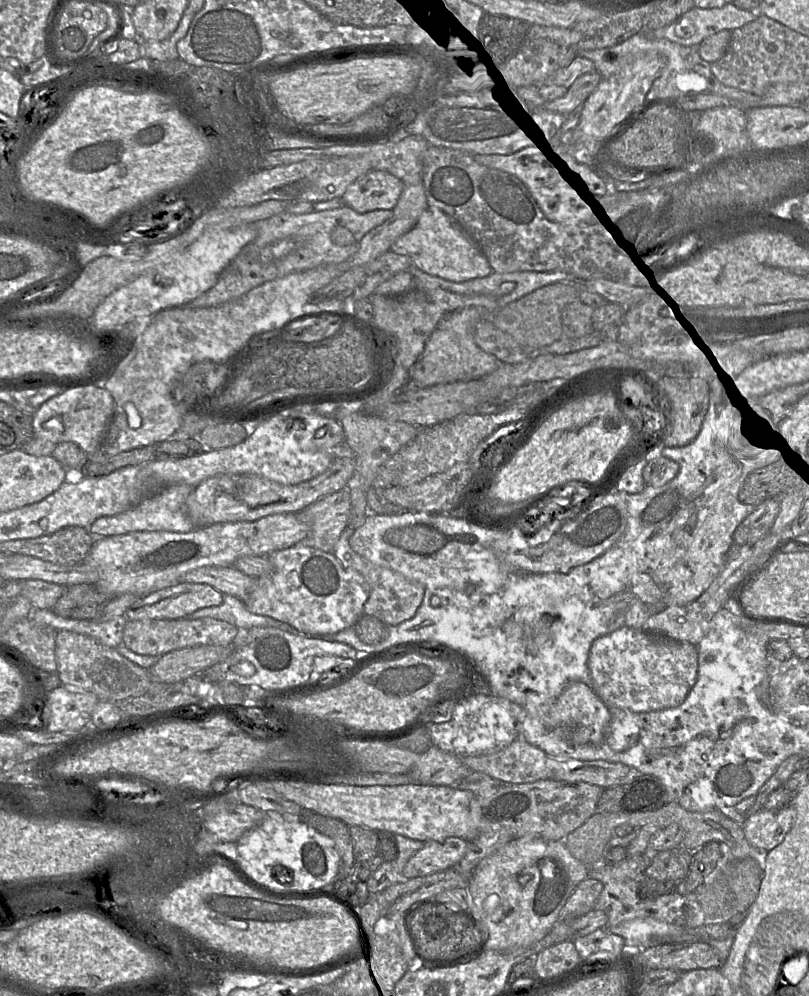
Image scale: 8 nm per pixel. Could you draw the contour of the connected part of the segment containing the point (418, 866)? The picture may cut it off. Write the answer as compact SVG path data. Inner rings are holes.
M449 837L443 841L424 842L423 847L404 866L403 876L409 879L450 869L463 858L467 850L467 845L467 840L458 837Z

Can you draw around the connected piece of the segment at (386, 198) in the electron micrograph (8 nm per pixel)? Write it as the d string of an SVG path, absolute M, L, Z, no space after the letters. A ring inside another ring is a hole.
M372 170L349 185L341 202L359 213L392 210L403 188L403 181L393 174Z

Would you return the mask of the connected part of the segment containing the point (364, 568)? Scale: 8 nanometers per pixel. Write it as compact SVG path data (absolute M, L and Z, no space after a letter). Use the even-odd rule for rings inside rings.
M348 524L337 541L333 553L344 566L362 574L369 584L370 593L364 604L364 614L374 616L388 626L395 626L411 619L423 602L424 587L394 570L376 565L363 558L352 549L349 543L350 536L351 530Z

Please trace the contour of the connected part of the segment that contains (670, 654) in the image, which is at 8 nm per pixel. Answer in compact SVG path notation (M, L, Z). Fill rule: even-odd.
M628 626L597 638L588 653L591 684L599 698L609 706L637 713L673 708L682 704L695 684L697 661L696 645Z

